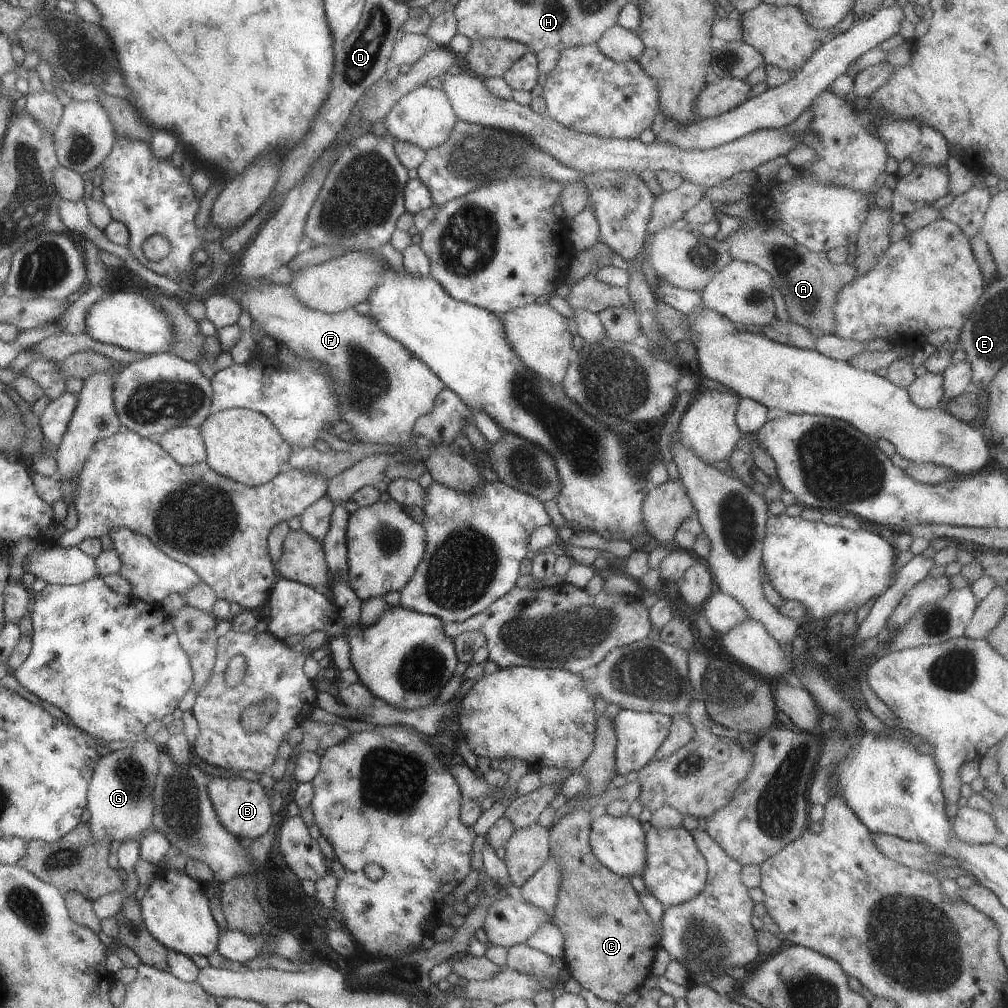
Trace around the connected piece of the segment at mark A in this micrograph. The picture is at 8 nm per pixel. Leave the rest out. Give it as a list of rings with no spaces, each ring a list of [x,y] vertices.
[[[763,223],[751,230],[741,230],[738,226],[722,241],[731,259],[753,263],[770,274],[772,286],[779,290],[791,322],[807,329],[819,329],[825,335],[832,334],[834,318],[831,305],[837,291],[854,279],[854,264],[830,263],[824,252],[807,250],[784,232]]]

